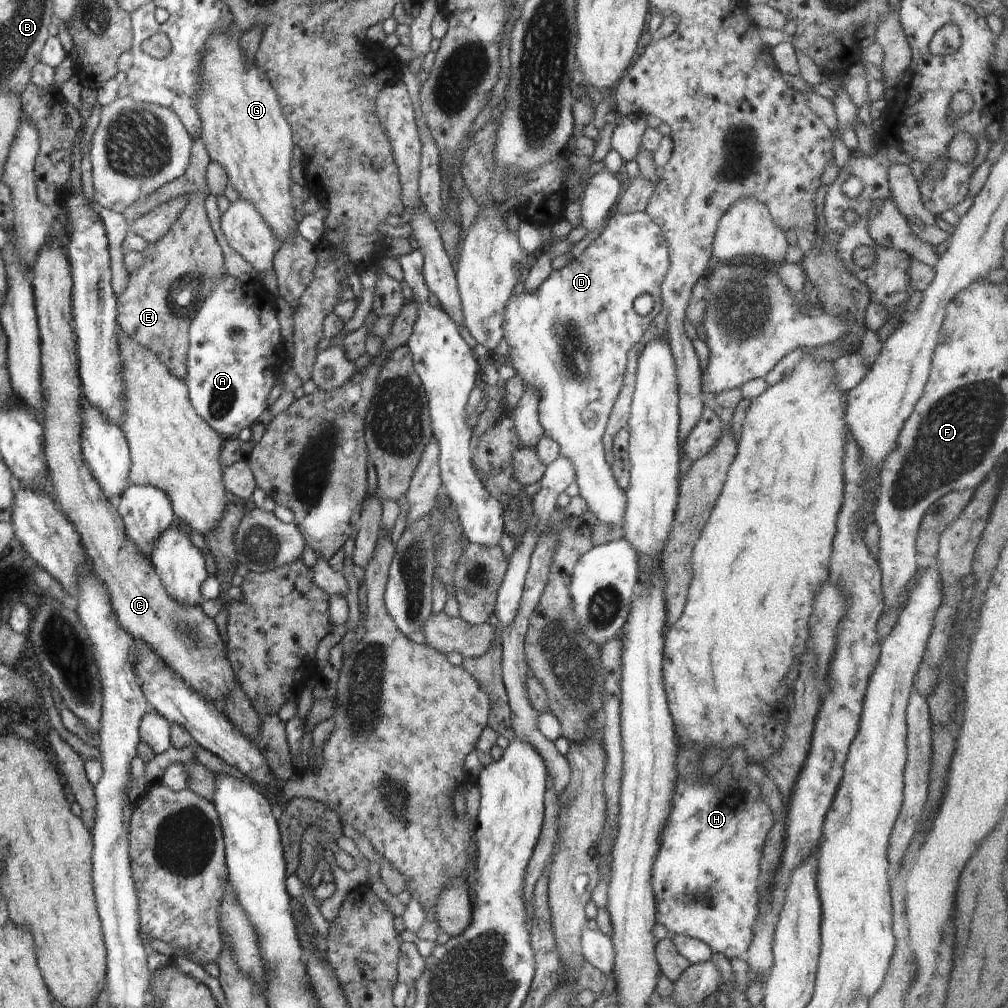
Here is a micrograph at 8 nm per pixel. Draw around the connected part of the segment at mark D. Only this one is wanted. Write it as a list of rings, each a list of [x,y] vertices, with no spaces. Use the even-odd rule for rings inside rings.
[[[612,213],[602,234],[582,254],[560,270],[552,270],[539,288],[528,293],[525,290],[513,295],[504,308],[504,339],[509,349],[507,357],[516,370],[524,388],[538,392],[538,420],[544,436],[552,438],[576,470],[579,495],[588,504],[604,526],[612,526],[618,533],[624,526],[626,493],[614,479],[612,467],[604,459],[604,432],[607,422],[623,385],[628,352],[634,344],[643,340],[648,324],[661,311],[660,288],[670,268],[668,244],[660,226],[646,214]],[[648,293],[654,298],[650,313],[640,316],[634,311],[633,302],[640,294]]]

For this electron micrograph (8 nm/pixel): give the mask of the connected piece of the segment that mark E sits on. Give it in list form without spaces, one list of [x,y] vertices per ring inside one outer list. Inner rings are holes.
[[[192,192],[186,196],[188,202],[170,230],[141,251],[144,264],[140,270],[129,274],[128,286],[118,298],[118,324],[122,332],[152,350],[170,374],[183,381],[189,348],[188,328],[204,298],[227,272],[222,249],[206,217],[204,201],[207,195]]]

